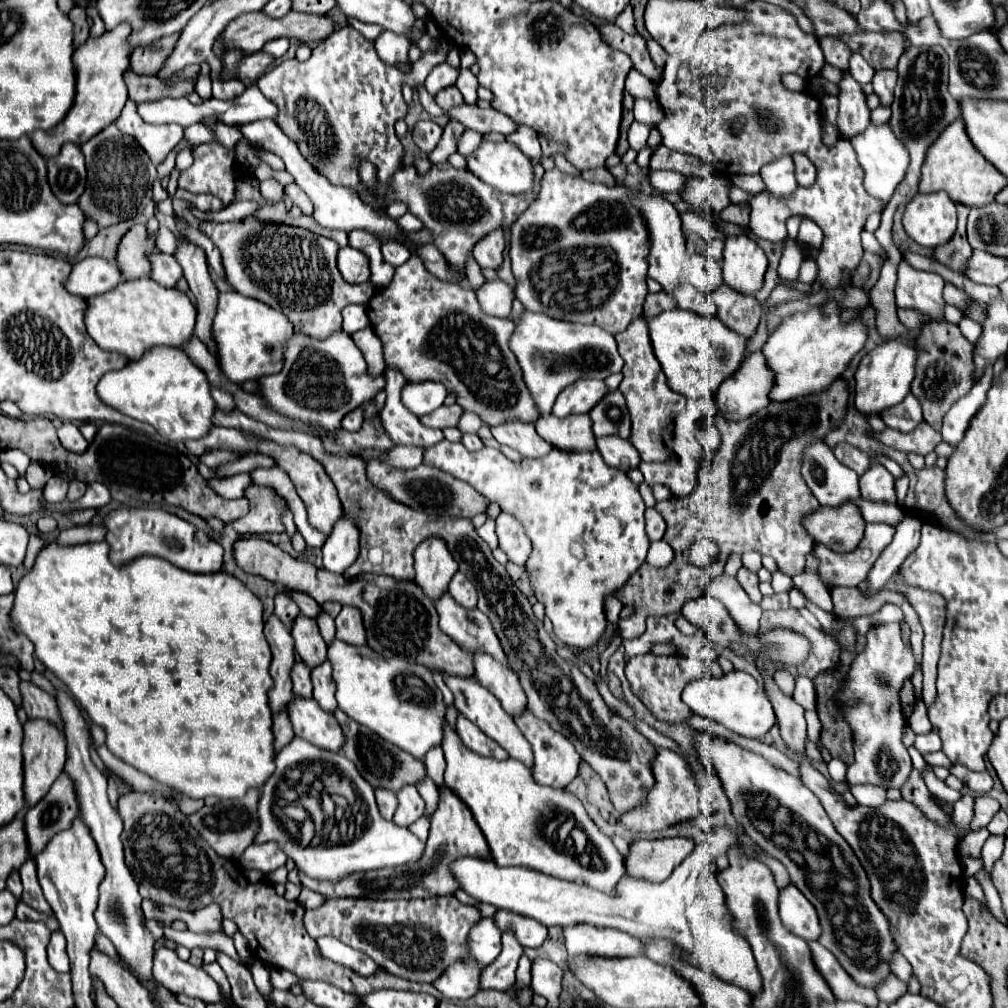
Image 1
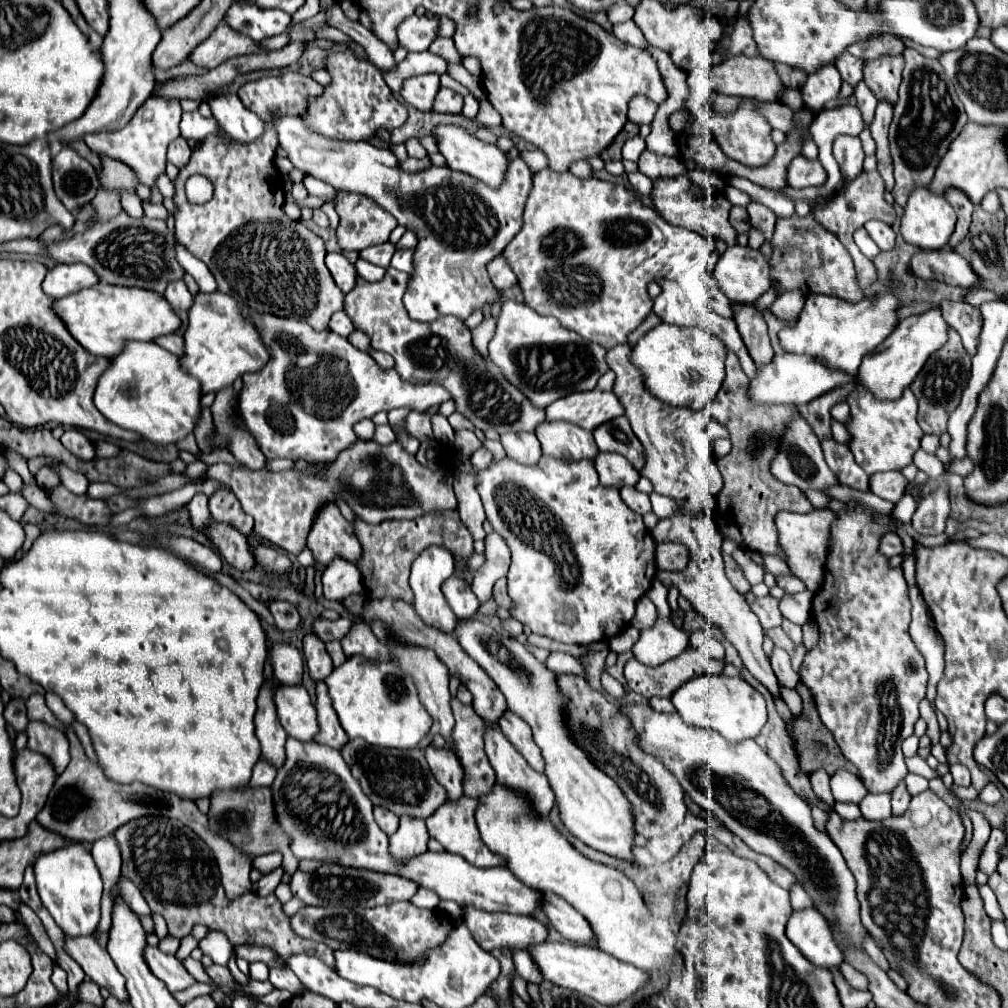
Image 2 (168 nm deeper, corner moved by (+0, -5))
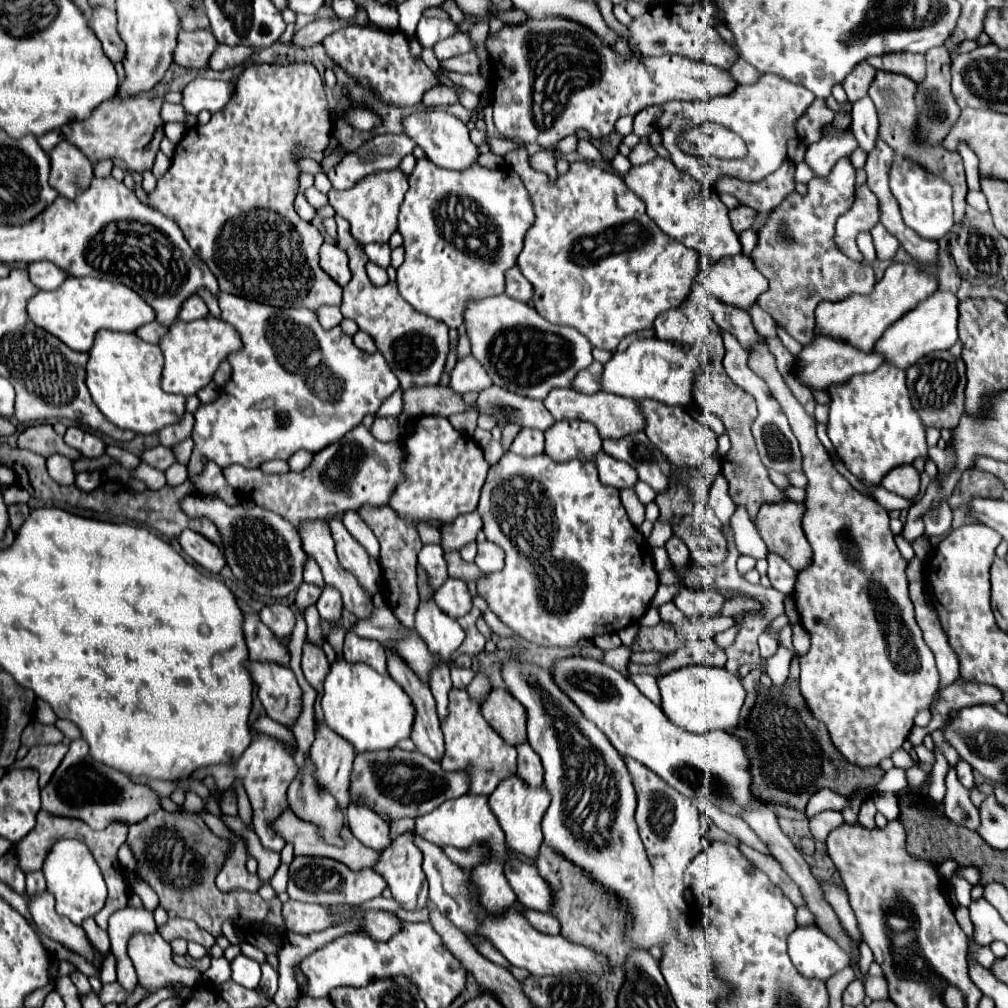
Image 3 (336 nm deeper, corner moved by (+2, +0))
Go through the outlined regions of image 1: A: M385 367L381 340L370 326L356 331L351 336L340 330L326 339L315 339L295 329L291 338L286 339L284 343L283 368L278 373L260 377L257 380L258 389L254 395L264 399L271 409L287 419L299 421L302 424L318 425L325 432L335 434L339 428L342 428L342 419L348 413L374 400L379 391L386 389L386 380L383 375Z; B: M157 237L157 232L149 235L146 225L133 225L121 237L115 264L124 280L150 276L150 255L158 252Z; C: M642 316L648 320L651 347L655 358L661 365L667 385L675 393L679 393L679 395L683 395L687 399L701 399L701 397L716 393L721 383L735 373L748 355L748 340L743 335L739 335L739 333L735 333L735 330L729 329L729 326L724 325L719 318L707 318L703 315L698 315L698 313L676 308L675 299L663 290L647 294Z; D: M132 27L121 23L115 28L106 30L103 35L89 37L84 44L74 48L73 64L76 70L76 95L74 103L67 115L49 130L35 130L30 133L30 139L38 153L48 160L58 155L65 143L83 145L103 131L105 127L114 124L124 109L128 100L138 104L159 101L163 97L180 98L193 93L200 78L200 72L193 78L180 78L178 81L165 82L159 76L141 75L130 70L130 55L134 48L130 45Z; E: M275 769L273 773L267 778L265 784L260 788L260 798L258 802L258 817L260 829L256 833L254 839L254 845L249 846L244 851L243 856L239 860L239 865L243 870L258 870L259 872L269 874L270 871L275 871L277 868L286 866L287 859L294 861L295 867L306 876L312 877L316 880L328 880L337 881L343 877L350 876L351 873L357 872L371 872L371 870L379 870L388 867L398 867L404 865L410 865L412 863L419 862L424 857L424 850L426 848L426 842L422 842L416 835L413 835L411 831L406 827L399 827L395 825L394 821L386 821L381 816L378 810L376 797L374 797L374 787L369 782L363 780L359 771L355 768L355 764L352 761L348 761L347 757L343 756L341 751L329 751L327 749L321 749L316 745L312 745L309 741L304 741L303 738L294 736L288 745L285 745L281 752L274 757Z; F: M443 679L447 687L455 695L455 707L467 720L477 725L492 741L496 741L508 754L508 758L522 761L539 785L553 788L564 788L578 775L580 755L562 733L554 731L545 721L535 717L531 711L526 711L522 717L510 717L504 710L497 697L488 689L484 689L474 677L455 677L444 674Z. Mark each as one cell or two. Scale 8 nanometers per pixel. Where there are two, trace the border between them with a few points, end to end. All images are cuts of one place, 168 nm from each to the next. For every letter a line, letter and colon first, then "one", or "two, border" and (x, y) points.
A: two, border (350, 336), (355, 347), (362, 355), (367, 365), (367, 370), (373, 376), (382, 374)
B: one
C: two, border (675, 308), (664, 310), (648, 320)
D: two, border (130, 70), (123, 78), (128, 99)
E: two, border (254, 844), (273, 840), (287, 858)
F: two, border (515, 719), (514, 723), (530, 744), (533, 755), (532, 769)

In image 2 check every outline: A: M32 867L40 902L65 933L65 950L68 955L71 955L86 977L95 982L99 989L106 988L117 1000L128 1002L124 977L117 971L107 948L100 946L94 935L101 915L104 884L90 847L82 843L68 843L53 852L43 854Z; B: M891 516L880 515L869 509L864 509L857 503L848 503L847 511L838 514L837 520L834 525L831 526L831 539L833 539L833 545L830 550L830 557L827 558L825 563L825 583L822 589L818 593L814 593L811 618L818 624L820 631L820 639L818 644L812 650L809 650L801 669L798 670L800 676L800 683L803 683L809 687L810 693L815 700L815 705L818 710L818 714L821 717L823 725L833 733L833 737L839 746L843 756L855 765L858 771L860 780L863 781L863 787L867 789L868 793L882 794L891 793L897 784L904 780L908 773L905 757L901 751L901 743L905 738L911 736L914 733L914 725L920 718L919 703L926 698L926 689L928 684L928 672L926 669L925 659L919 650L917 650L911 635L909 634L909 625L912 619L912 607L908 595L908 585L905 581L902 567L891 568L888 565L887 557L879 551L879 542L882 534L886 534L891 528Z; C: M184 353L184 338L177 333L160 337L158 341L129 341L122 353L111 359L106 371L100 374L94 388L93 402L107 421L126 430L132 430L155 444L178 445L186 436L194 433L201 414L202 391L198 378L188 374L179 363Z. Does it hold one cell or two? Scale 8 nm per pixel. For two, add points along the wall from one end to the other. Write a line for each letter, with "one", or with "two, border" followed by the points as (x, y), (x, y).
A: two, border (93, 935), (77, 935), (66, 938)
B: one
C: two, border (155, 343), (158, 343), (164, 349), (180, 358)

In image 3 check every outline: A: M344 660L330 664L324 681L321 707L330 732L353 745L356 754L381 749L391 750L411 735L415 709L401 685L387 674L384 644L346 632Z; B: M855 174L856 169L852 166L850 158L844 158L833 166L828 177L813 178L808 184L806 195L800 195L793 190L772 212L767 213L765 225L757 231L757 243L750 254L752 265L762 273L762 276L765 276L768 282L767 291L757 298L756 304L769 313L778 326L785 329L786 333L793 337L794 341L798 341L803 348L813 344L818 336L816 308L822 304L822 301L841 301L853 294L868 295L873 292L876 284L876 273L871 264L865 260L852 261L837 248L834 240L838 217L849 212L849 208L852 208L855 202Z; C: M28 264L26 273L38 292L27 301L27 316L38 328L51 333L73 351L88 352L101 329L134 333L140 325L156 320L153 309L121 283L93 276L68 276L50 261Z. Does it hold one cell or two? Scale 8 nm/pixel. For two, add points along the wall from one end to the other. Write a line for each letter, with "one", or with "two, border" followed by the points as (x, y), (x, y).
A: two, border (343, 660), (365, 662), (374, 670), (381, 674), (386, 674)
B: one
C: two, border (68, 276), (60, 285), (51, 290), (38, 290)

